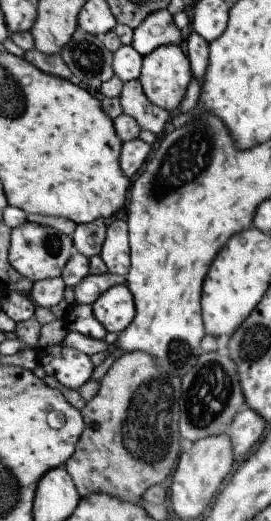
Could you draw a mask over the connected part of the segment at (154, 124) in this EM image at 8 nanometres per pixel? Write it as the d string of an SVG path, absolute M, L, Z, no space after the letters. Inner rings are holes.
M138 78L122 83L122 89L118 99L122 112L132 116L139 125L140 130L148 130L154 135L163 130L169 113L160 109L158 106L151 104L151 102L147 100L147 97L143 94L142 86Z

